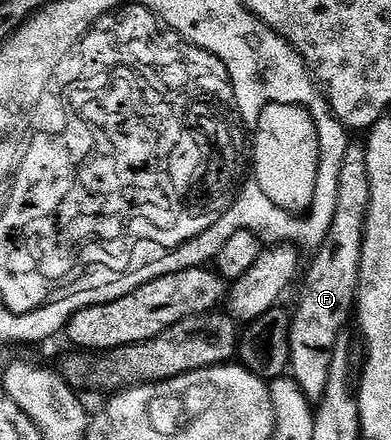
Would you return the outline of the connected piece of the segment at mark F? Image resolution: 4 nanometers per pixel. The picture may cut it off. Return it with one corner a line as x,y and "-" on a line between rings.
350,145
347,149
347,156
344,157
344,163
341,166
340,177
338,178
338,184
336,185
336,209
332,213
332,225
328,225
328,233
317,244
318,252
314,255
314,260
310,263
310,268
305,268
304,278
302,283
302,296
298,299
298,308
293,308
292,318
290,320
290,369
289,374
300,385
300,389
304,393
304,397
311,401
321,401
326,392
326,386
328,385
328,377
330,376
330,370
332,369
332,357
334,356
334,347
338,343
338,340
343,338
344,332
342,331
346,327
346,322
351,322
352,316
356,311
356,300
358,297
358,282
360,281
360,265
362,264
362,246
364,245
364,237
366,236
366,218
368,217
368,209
370,208
370,182
368,181
368,161
366,160
366,148
365,146

